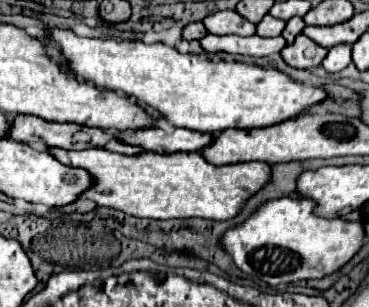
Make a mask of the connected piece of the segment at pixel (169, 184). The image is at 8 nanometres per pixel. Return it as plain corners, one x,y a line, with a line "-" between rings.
87,148
79,152
69,150
49,150
47,152
57,158
61,164
89,170
93,178
93,186
85,190
85,198
93,200
97,206
109,206
121,210
125,214
137,218
213,218
213,220
229,220
239,210
241,204
253,196
261,186
269,182
269,164
265,162
237,162
233,166
213,166
203,160
201,154
153,154
153,152
139,152
135,156
123,156
115,152
105,152
101,148

